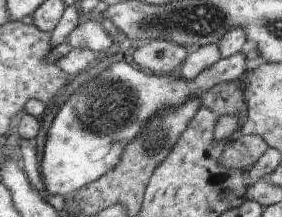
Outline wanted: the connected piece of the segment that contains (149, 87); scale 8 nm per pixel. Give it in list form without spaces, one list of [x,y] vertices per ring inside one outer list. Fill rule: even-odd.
[[[241,53],[235,54],[217,60],[190,80],[178,72],[172,73],[173,76],[143,73],[126,62],[100,66],[96,75],[83,80],[83,85],[74,89],[59,106],[47,129],[39,163],[45,189],[65,197],[99,179],[116,167],[120,157],[136,142],[135,137],[153,116],[179,108],[190,96],[201,100],[213,85],[237,79],[250,64]]]

